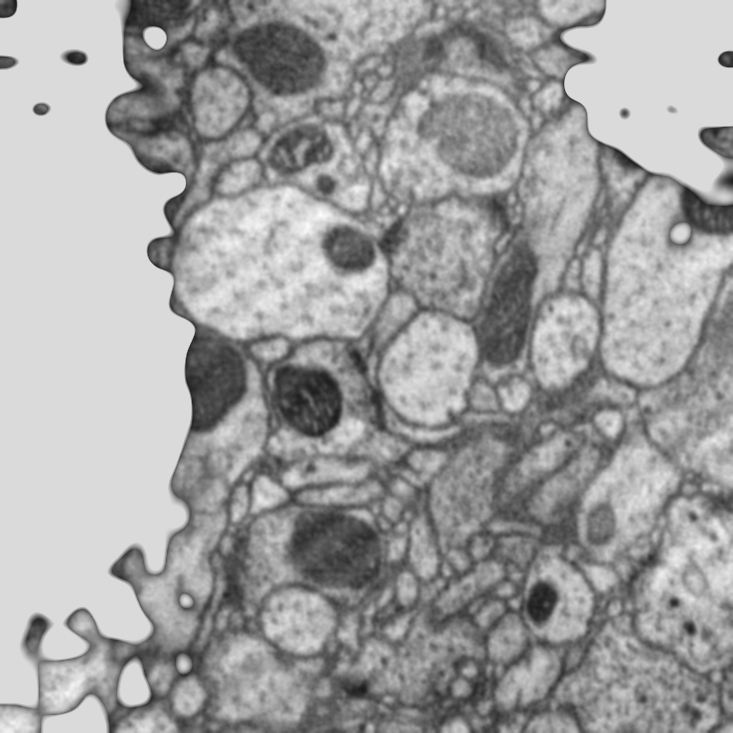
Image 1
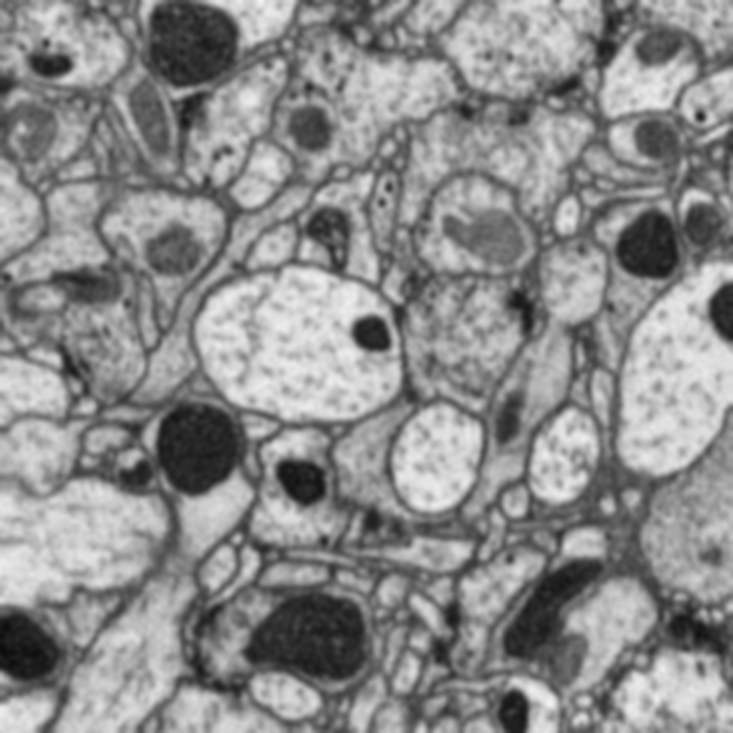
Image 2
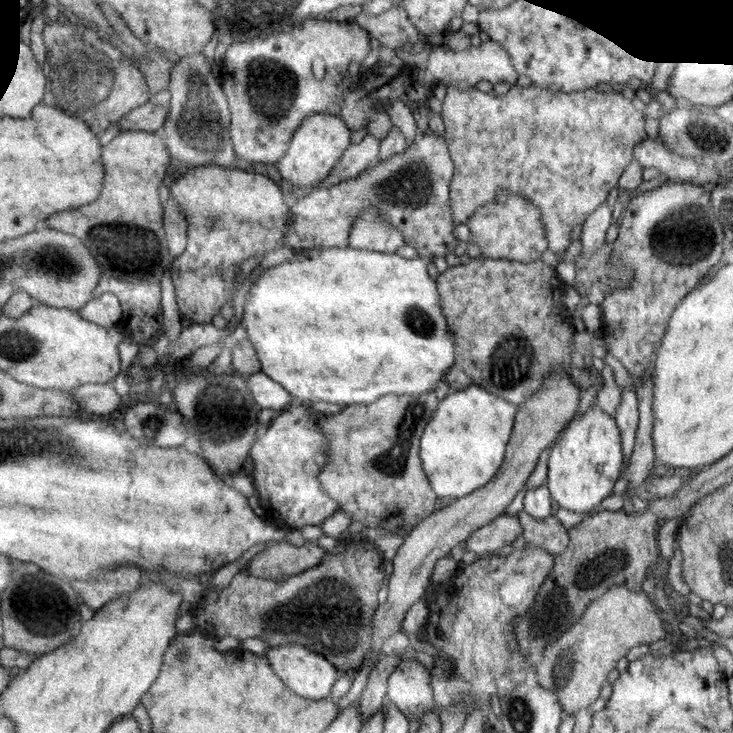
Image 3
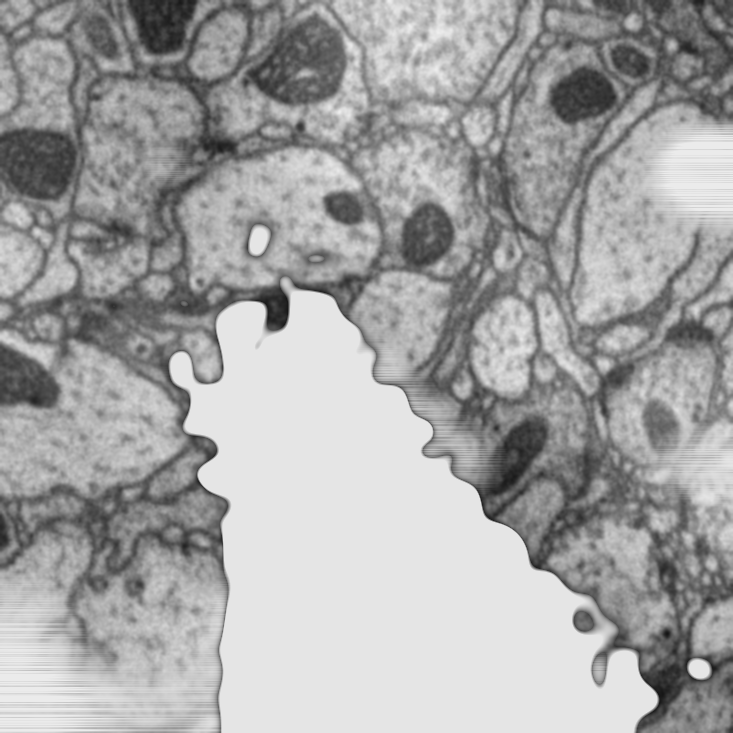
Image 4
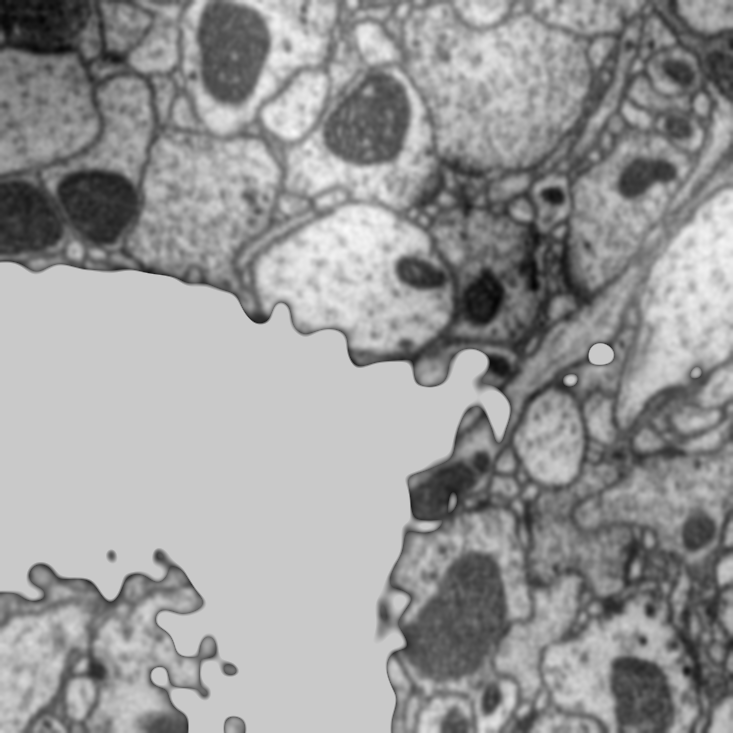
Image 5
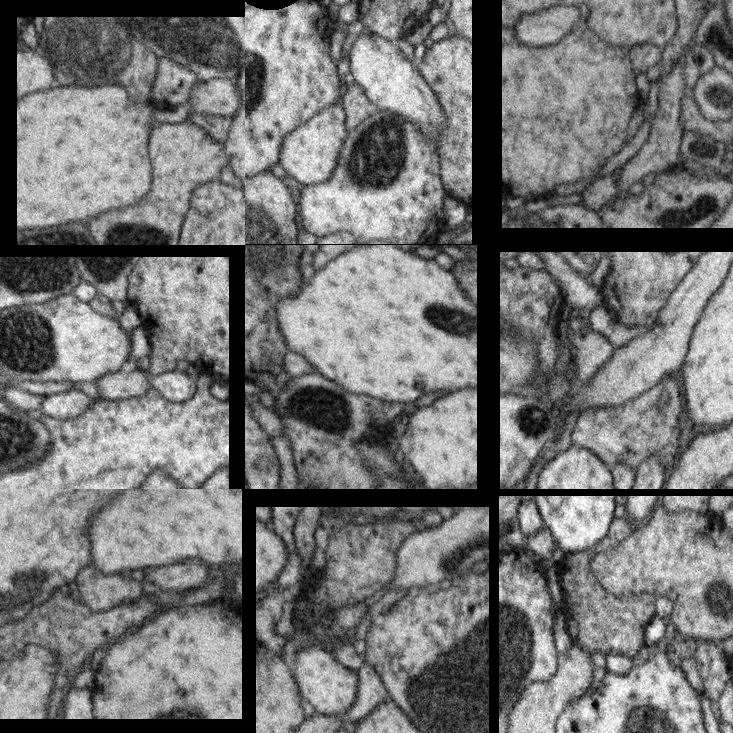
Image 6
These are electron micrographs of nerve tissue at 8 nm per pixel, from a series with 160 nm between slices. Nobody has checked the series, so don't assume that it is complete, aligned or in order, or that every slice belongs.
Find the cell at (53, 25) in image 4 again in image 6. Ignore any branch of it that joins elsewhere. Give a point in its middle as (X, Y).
(218, 97)

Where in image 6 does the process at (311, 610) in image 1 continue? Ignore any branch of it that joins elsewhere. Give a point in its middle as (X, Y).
(327, 687)

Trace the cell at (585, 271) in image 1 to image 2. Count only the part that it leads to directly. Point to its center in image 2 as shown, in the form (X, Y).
(602, 383)

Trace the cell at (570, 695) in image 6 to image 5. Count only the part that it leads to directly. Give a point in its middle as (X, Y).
(520, 654)

